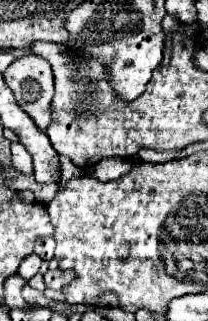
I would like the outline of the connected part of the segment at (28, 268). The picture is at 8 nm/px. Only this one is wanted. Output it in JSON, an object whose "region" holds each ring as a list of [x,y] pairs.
{"region":[[[32,253],[32,255],[28,255],[28,257],[22,261],[22,265],[20,265],[20,269],[18,269],[18,275],[24,277],[24,279],[32,279],[32,277],[40,271],[40,265],[42,265],[42,259]]]}

